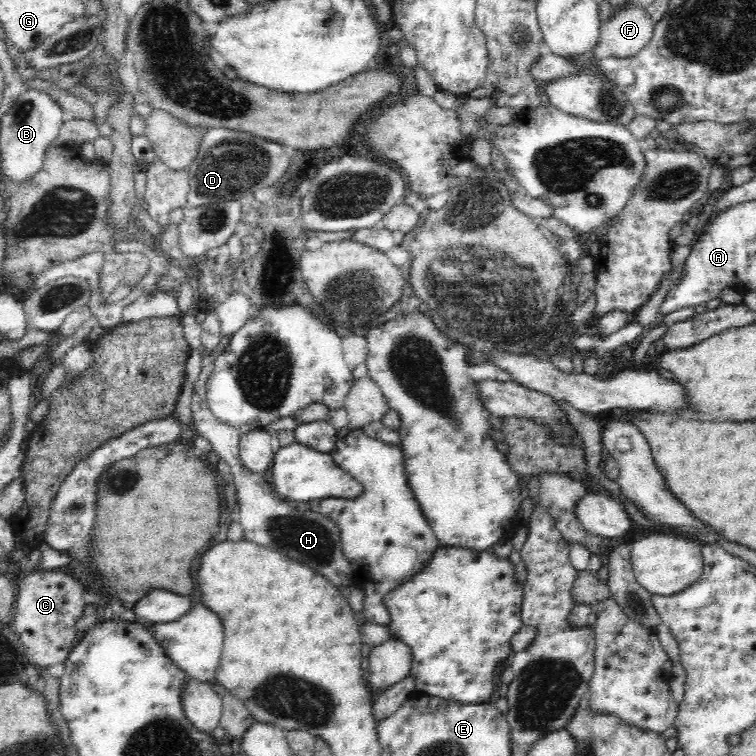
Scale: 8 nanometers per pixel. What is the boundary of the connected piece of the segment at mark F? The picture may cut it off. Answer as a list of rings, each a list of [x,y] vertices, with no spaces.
[[[628,3],[623,7],[614,8],[608,20],[601,24],[598,52],[603,56],[629,58],[651,41],[653,30],[652,19],[643,6],[631,6]]]

